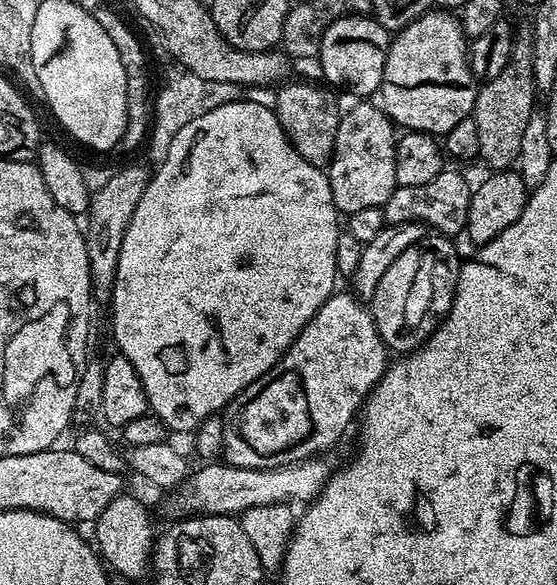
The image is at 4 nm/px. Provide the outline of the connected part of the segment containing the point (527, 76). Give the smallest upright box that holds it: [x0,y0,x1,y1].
[470,38,538,169]

